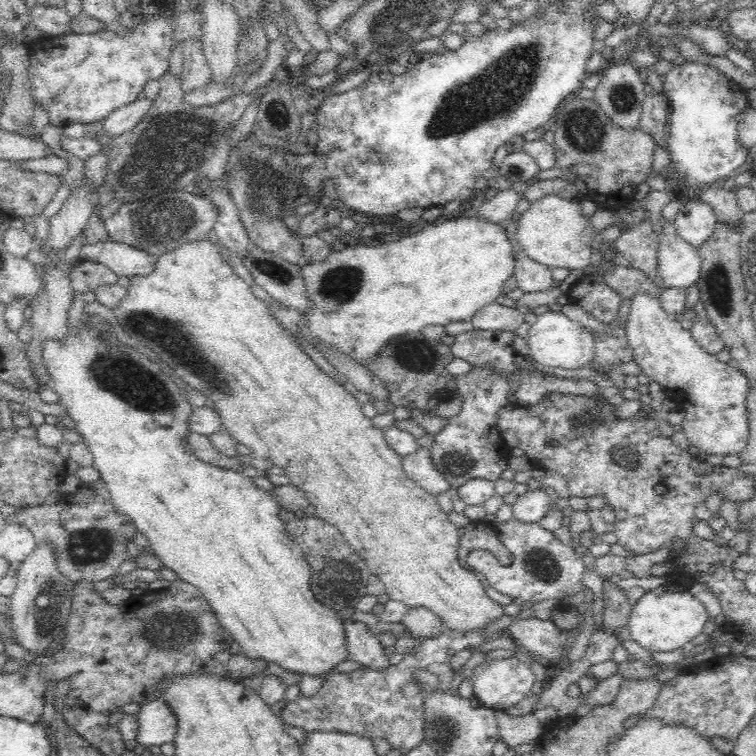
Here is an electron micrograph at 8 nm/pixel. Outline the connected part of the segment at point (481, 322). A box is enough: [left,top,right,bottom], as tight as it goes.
[470,302,524,332]

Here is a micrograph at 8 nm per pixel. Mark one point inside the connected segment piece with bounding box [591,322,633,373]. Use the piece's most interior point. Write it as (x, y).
(614, 348)

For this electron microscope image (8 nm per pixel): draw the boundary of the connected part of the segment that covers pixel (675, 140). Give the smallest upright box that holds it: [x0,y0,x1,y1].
[661,60,753,184]

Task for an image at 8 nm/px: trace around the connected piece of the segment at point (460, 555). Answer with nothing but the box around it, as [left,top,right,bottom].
[457,520,513,568]

